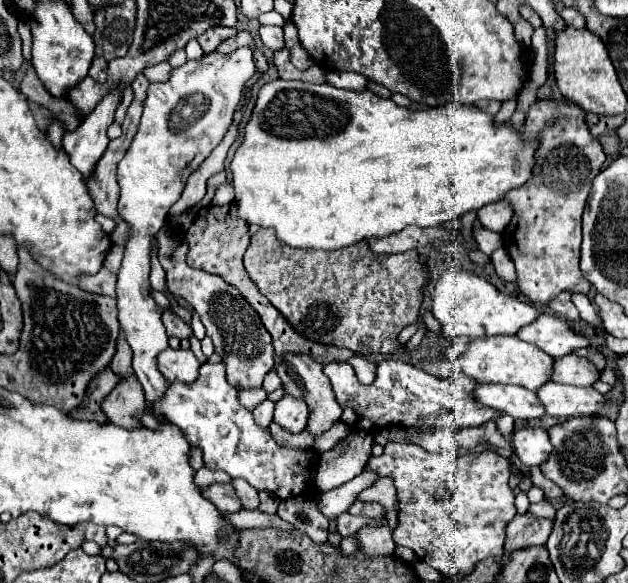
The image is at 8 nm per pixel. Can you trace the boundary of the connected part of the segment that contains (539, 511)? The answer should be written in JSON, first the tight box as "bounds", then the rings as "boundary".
{"bounds":[529,500,555,518],"boundary":[[[547,500],[537,502],[537,504],[531,504],[529,512],[531,512],[531,514],[537,514],[537,516],[547,516],[547,518],[553,518],[553,516],[555,516],[555,508],[553,508],[553,504],[549,504]]]}

